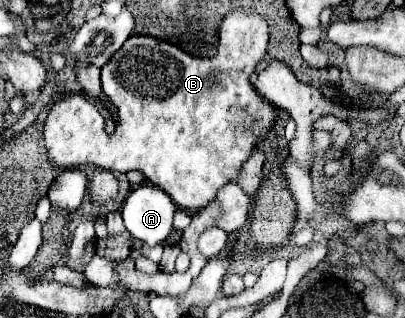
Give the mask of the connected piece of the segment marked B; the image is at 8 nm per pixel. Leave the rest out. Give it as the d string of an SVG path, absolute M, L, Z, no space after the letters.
M132 35L102 67L102 91L116 105L120 117L116 131L110 135L104 131L104 117L84 95L68 95L50 109L44 125L50 161L60 169L82 164L118 173L136 169L166 191L180 209L202 209L224 185L236 181L252 149L276 123L278 109L268 105L248 81L254 67L264 59L266 45L268 37L250 39L246 47L236 39L236 43L222 43L214 57L194 57L156 37Z

